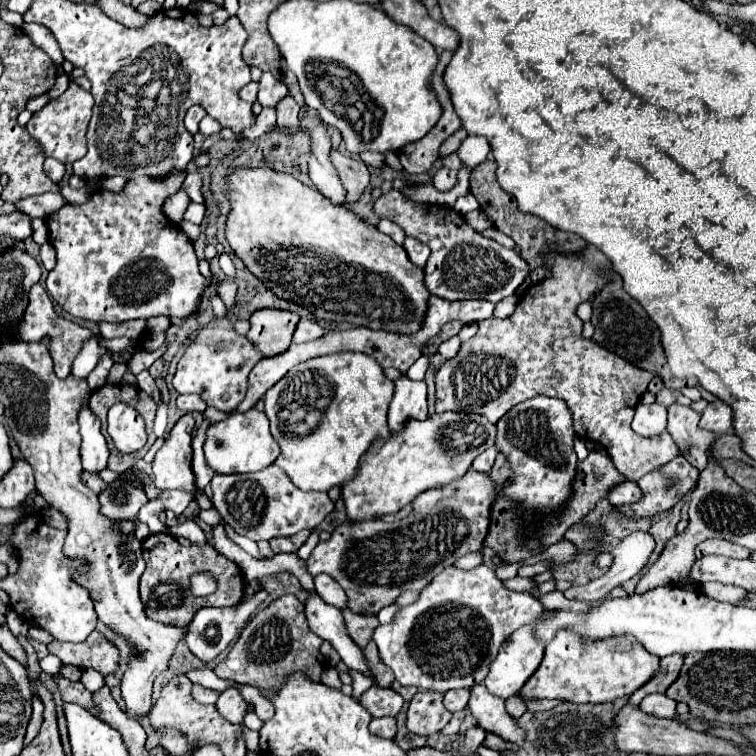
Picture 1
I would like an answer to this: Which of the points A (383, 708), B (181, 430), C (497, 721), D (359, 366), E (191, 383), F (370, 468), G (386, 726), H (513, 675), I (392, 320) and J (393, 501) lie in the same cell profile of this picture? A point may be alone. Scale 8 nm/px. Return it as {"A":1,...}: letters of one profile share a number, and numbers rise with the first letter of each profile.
{"A":1,"B":2,"C":3,"D":4,"E":5,"F":6,"G":7,"H":8,"I":9,"J":6}

